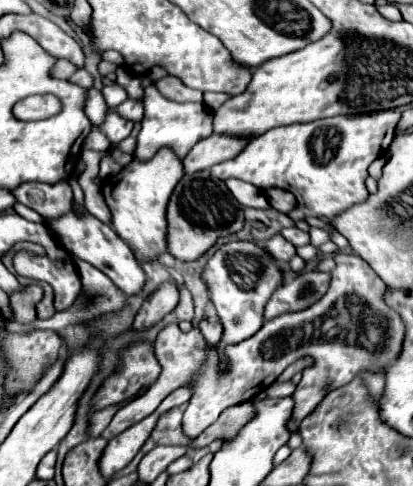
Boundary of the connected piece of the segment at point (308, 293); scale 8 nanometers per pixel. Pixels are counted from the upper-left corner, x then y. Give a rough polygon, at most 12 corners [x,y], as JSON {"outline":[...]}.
{"outline":[[304,272],[282,284],[264,318],[300,312],[328,292],[330,274]]}

